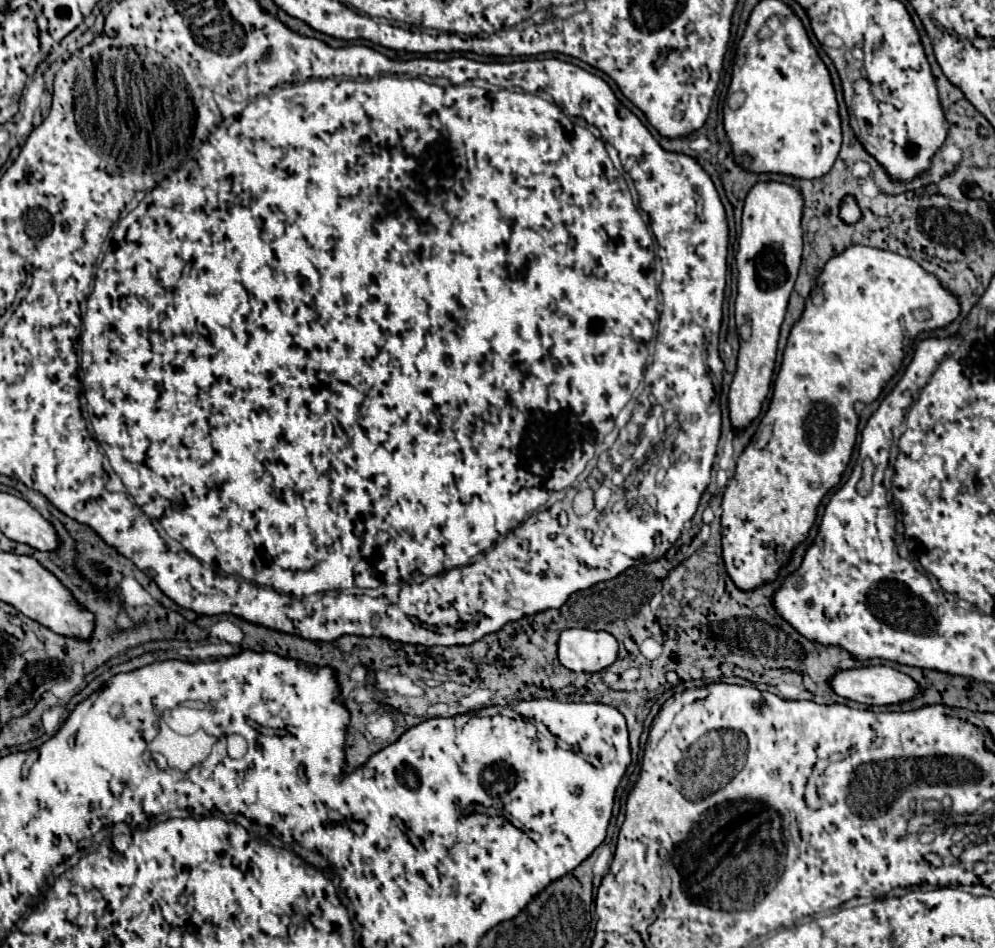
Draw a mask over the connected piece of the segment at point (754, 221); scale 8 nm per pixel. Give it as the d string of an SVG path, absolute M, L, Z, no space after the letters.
M757 182L745 198L737 252L739 294L735 300L735 320L741 348L737 372L729 388L729 418L735 434L745 430L761 414L763 400L769 394L779 328L801 264L801 216L803 196L799 188L785 182Z

